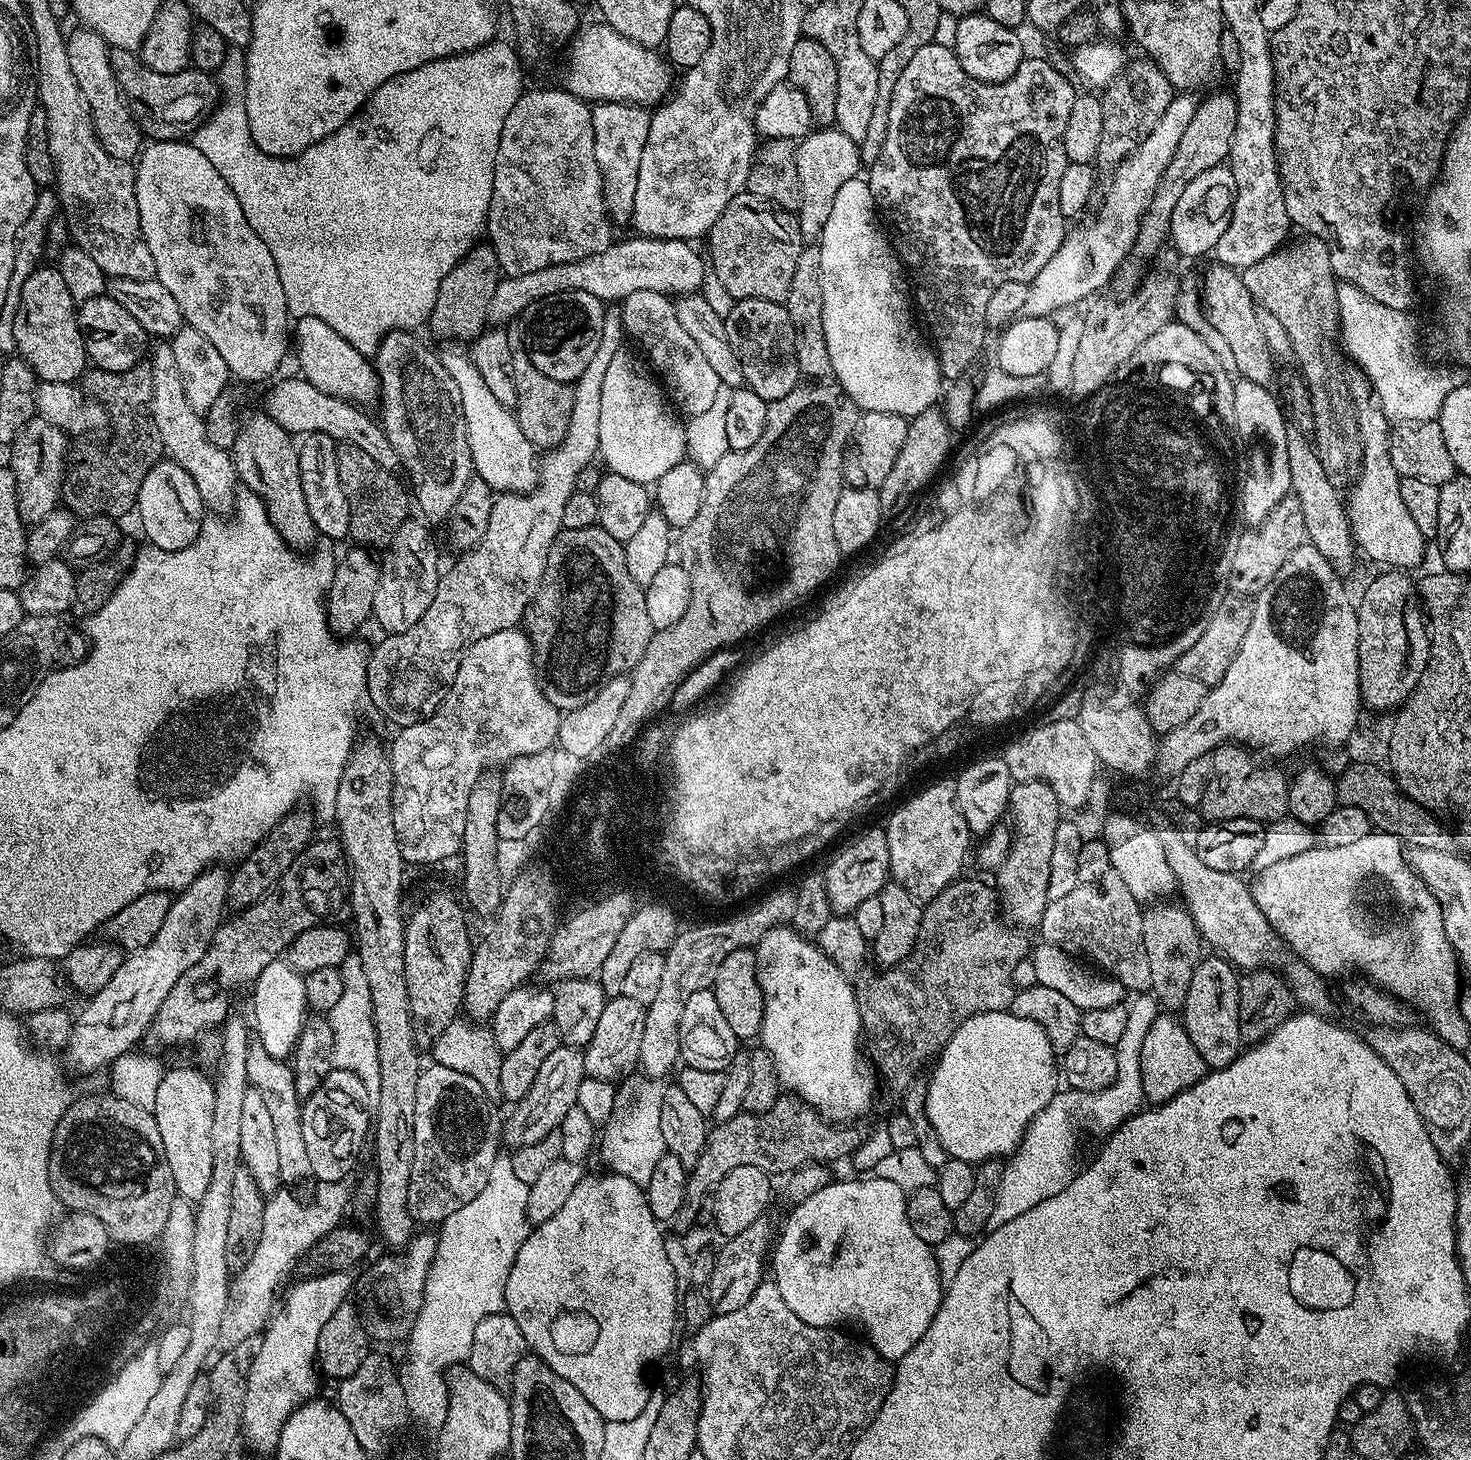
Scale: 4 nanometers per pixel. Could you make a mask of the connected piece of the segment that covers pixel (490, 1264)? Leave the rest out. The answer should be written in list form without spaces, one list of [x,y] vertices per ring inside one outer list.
[[[501,1154],[478,1198],[466,1202],[462,1210],[450,1214],[439,1225],[437,1250],[426,1278],[424,1301],[406,1337],[408,1353],[404,1356],[404,1368],[402,1364],[399,1369],[409,1417],[420,1423],[429,1438],[439,1436],[446,1422],[448,1368],[455,1369],[467,1361],[478,1322],[490,1314],[505,1311],[506,1278],[530,1231],[526,1214],[528,1186],[514,1174],[511,1155]]]

